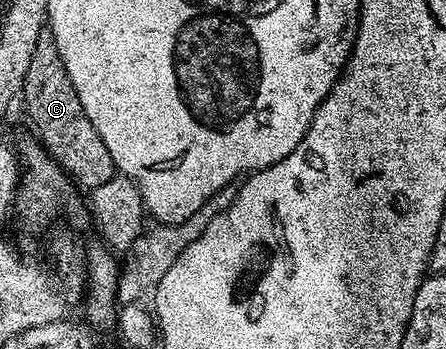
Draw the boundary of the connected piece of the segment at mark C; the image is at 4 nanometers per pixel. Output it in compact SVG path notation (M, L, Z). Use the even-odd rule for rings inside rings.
M52 31L39 34L39 43L35 46L35 54L31 54L31 66L27 70L24 100L29 120L37 131L36 139L78 189L98 188L114 176L111 154L107 154L103 138L99 138L95 126L91 126L91 118L87 118L83 102L79 102L79 94L75 94L75 86L71 86L71 74L67 74L67 66L63 66Z

